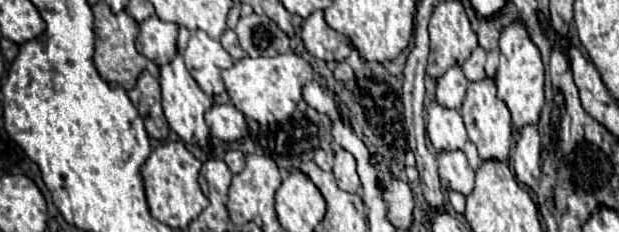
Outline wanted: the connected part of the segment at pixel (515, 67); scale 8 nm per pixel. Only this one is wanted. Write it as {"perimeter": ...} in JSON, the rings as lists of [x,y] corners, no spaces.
{"perimeter":[[[517,19],[511,25],[503,27],[501,39],[499,39],[499,49],[501,49],[501,63],[495,75],[495,85],[497,85],[497,97],[505,101],[505,105],[511,111],[511,119],[521,129],[523,125],[537,123],[539,113],[543,107],[543,79],[545,79],[545,69],[541,61],[541,53],[537,45],[531,41],[527,23]]]}

